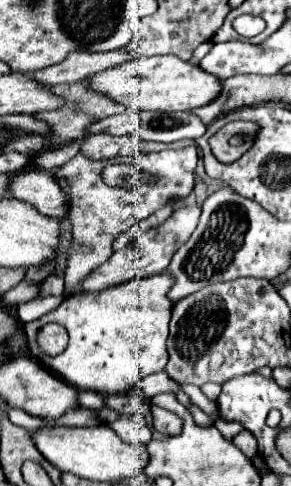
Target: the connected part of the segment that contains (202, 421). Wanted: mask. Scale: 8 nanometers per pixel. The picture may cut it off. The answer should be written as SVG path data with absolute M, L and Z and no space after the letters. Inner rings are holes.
M188 404L186 408L188 408L188 412L192 414L192 418L194 418L196 424L200 424L200 426L210 426L210 424L212 424L212 420L210 420L196 404Z

